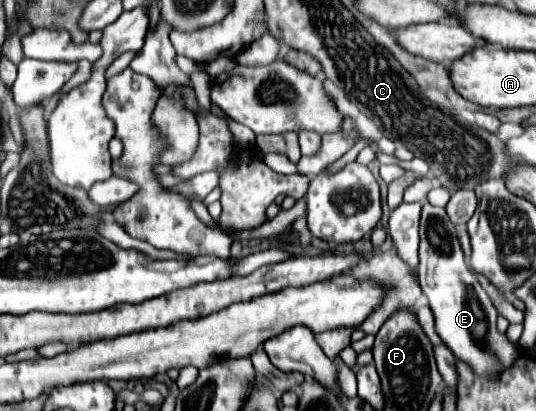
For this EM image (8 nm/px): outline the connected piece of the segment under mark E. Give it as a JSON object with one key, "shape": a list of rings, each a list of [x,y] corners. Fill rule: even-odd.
{"shape":[[[424,203],[420,219],[420,287],[430,301],[430,309],[436,319],[436,333],[444,345],[462,361],[466,361],[476,373],[496,377],[502,369],[512,365],[518,357],[518,343],[508,341],[498,333],[496,317],[490,297],[476,281],[474,273],[464,261],[464,253],[456,235],[454,223],[448,219],[442,207]]]}

